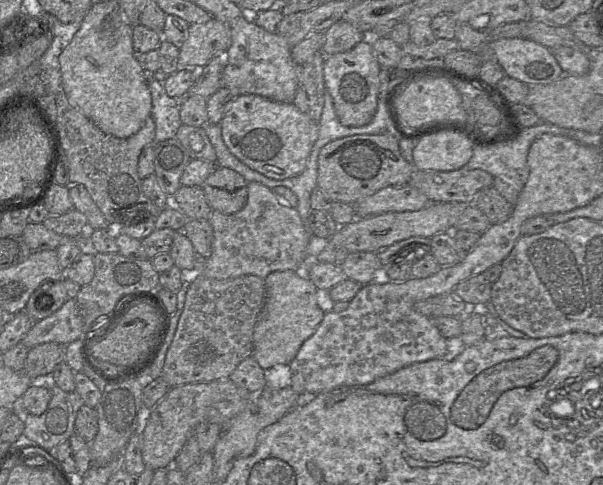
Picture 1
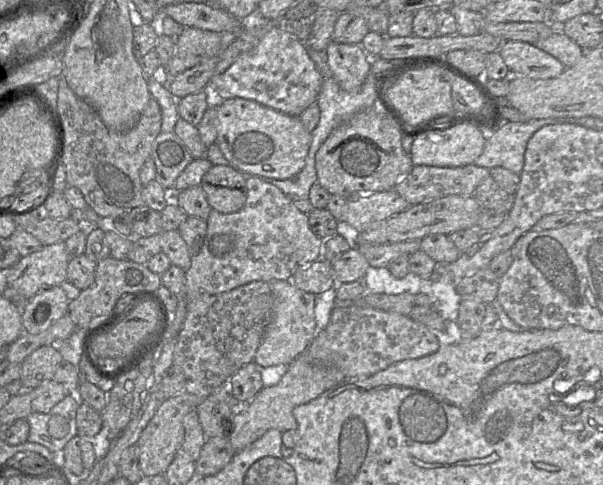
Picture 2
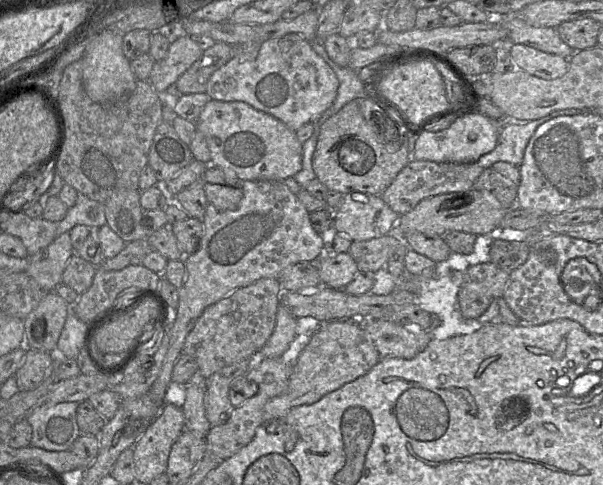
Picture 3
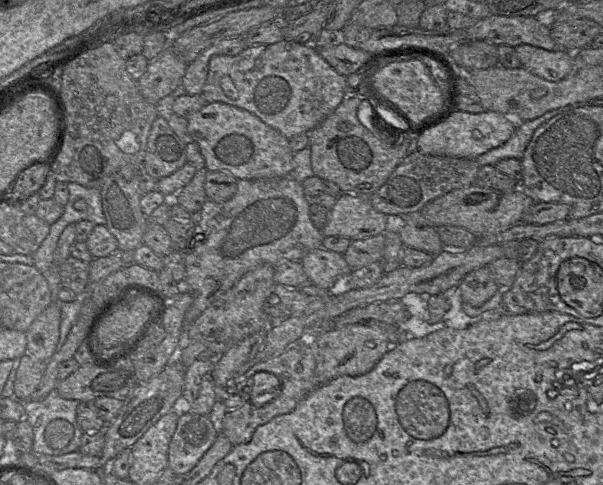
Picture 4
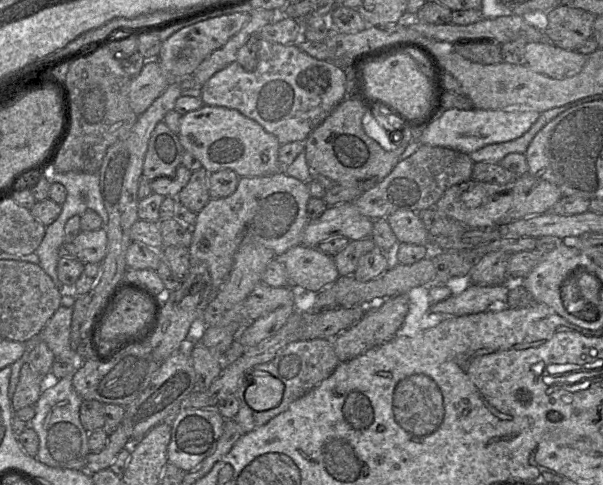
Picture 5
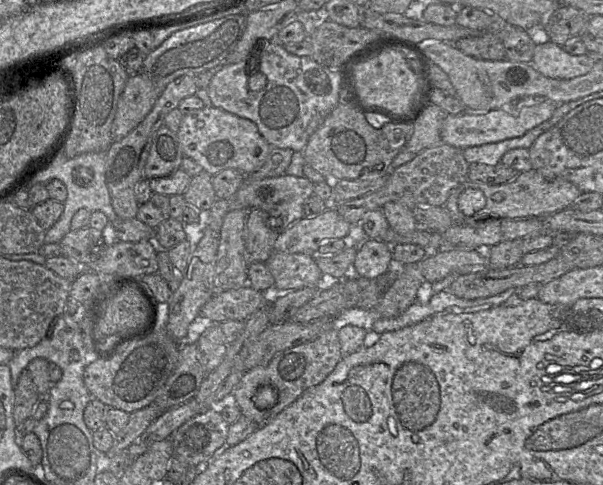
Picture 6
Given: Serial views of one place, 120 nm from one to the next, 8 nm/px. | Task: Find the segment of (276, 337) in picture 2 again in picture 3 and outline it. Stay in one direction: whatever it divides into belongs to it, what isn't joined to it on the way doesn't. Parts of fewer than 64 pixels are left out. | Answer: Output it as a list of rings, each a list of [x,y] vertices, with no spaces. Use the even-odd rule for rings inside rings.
[[[279,304],[275,329],[260,350],[260,357],[280,358],[288,349],[296,334],[297,319]]]

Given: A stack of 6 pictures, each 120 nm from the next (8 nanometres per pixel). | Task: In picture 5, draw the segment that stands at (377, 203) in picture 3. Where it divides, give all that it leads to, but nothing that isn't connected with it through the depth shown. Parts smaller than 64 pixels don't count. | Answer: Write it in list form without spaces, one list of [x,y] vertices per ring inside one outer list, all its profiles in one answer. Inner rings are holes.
[[[353,202],[328,206],[319,218],[307,224],[301,245],[317,248],[321,242],[333,237],[345,237],[349,241],[370,238],[373,222],[362,215]]]

